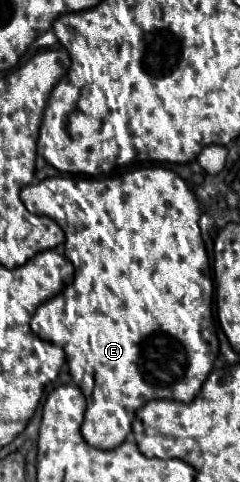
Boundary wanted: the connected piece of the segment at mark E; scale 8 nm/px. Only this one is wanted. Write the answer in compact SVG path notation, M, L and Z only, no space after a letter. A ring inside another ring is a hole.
M158 165L144 166L140 169L134 169L134 171L126 171L124 175L100 177L100 179L96 179L96 177L48 177L36 185L26 185L20 191L20 199L30 213L46 215L46 217L54 219L64 229L66 257L76 267L74 282L36 309L36 313L30 321L30 327L40 339L62 347L66 353L70 375L72 375L74 383L84 391L86 403L88 403L88 407L86 407L88 415L84 413L84 423L81 426L81 434L84 435L84 439L96 449L114 449L132 431L136 409L140 405L144 405L146 401L150 401L150 399L192 401L196 397L196 393L200 393L200 387L206 381L208 373L213 370L214 360L219 353L220 344L211 310L213 301L211 294L214 292L214 285L211 277L206 273L206 271L210 272L211 269L209 269L209 258L206 255L202 237L200 237L200 227L198 227L198 219L200 219L198 201L196 201L194 193L188 189L188 185L174 171Z

